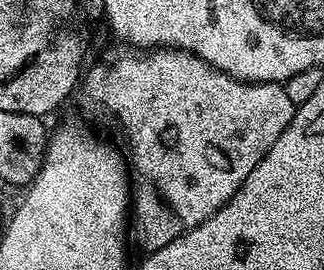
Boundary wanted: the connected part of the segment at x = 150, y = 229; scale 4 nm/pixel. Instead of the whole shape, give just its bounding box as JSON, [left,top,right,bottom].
[81,47,297,251]

